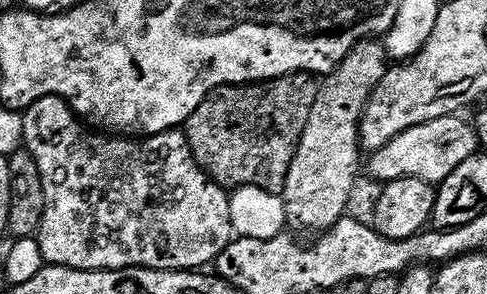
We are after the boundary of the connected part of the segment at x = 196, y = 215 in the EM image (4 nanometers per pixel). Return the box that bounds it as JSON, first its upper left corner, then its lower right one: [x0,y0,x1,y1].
[22,97,231,271]

